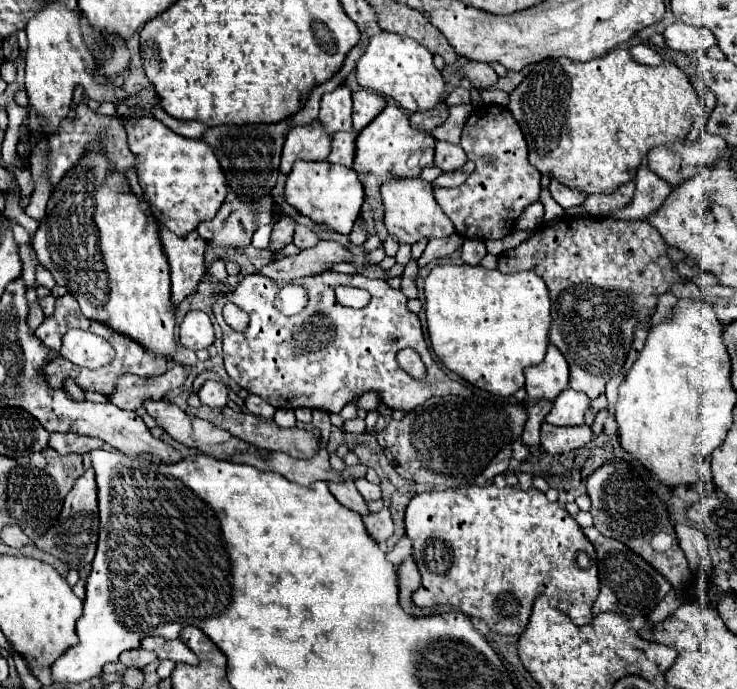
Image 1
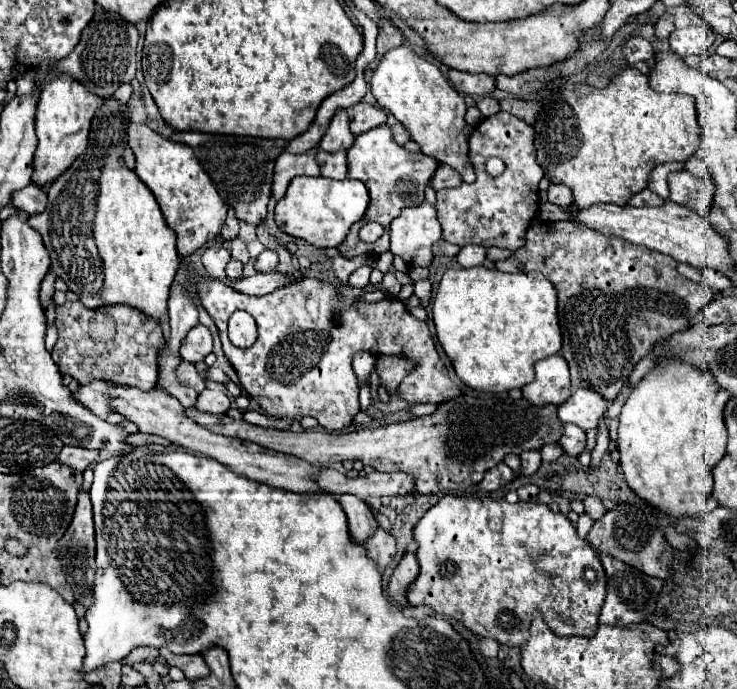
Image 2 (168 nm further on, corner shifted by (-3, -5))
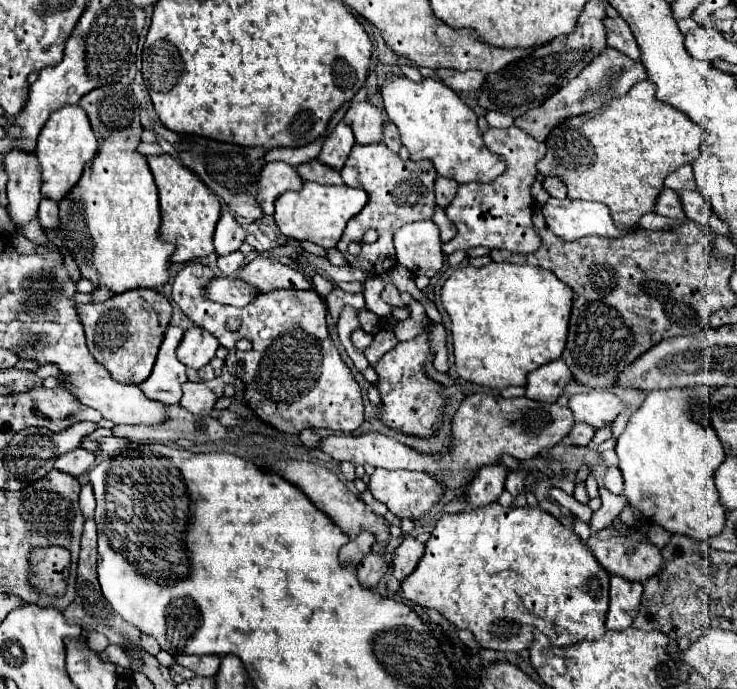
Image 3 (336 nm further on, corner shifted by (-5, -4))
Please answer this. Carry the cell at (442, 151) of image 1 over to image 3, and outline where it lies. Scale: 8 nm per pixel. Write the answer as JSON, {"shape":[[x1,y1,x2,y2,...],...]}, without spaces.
{"shape":[[438,176,436,180,436,186,434,186,434,192,436,192,436,204,440,208,446,208,448,202,454,198,456,194,456,182,450,180,450,178,444,178,444,176]]}

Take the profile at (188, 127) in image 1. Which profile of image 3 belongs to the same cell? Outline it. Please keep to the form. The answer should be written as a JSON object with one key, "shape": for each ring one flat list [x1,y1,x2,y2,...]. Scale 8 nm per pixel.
{"shape":[[64,104,58,110,54,110,38,136,38,146,36,146,36,156,42,174,42,196,58,202,70,190,70,186,78,182,84,164,90,158,94,158,96,150,98,150,98,142,82,106]]}

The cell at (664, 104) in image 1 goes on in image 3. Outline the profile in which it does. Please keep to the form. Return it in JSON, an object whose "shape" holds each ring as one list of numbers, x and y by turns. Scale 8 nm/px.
{"shape":[[642,80,636,82,624,96,612,98,608,106,604,104,592,114,580,114,560,122,546,138,548,150,538,162,538,172,560,178,568,188,568,198,572,200,604,202,618,226,636,226,642,214,652,212,656,196,664,188,664,178,682,164,692,164,700,156,702,142,704,130,684,112,660,102,654,94,654,84,650,80]]}

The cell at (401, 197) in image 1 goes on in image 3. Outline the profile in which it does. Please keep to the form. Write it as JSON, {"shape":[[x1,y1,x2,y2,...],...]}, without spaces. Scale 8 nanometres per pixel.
{"shape":[[420,220,420,222,410,222,404,224,400,230,394,234,394,246,396,246,396,260,406,266,414,276,428,276,432,278,444,264,444,254,442,254,442,242,440,242,440,230,432,220]]}

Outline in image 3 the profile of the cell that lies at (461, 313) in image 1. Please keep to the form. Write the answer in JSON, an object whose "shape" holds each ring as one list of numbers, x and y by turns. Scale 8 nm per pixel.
{"shape":[[490,262,484,268,462,266,450,274,442,286,442,306,450,316,452,346,456,358,456,370,460,378,504,390,506,386,524,386,528,372,540,364,560,358,566,346,568,314,572,308,572,288,560,282,552,272,528,264,496,264]]}

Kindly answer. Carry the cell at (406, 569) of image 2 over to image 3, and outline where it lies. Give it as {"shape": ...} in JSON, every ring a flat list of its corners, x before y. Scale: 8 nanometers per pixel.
{"shape":[[404,538,404,542,396,548,392,558,392,576,388,580,390,594,396,594,400,590,402,580,416,570,422,556,424,556,424,544,420,544,414,538]]}

